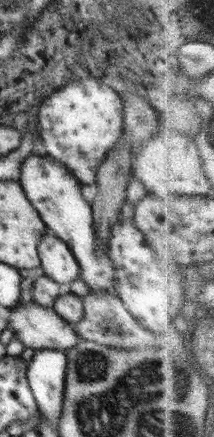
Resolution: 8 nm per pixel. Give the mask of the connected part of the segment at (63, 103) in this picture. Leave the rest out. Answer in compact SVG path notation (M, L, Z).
M87 76L66 81L38 107L41 139L48 156L63 163L82 185L97 183L97 169L125 133L123 99L107 80Z

